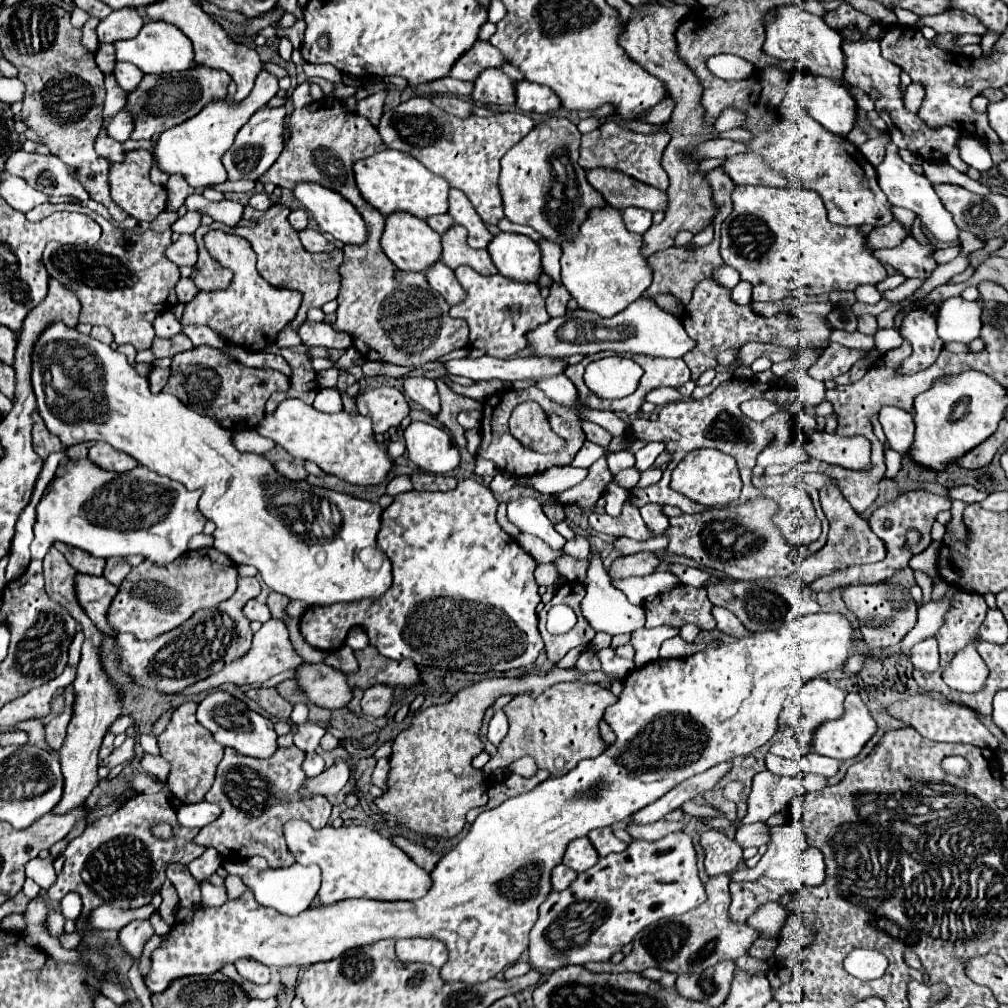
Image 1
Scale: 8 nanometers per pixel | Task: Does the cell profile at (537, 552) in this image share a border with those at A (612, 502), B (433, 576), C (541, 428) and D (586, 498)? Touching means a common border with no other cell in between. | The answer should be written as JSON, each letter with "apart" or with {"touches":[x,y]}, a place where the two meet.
{"A":"apart","B":{"touches":[525,551]},"C":"apart","D":"apart"}

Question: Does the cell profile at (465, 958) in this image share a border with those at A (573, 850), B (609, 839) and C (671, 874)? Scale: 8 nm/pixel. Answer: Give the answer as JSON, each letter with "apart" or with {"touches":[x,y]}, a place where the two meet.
{"A":{"touches":[567,845]},"B":{"touches":[597,828]},"C":{"touches":[535,921]}}

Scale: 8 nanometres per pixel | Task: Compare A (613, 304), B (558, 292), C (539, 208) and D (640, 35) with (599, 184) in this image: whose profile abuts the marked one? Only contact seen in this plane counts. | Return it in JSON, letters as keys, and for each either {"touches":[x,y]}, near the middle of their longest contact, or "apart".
{"A":{"touches":[613,206]},"B":"apart","C":{"touches":[595,188]},"D":{"touches":[666,200]}}

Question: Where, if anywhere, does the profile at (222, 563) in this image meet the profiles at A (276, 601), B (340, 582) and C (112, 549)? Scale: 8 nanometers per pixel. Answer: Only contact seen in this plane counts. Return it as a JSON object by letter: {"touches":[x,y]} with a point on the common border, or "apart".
{"A":"apart","B":{"touches":[228,557]},"C":{"touches":[164,564]}}

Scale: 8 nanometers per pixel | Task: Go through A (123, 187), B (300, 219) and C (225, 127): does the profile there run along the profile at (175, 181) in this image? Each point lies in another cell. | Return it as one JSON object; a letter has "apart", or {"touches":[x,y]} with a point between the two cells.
{"A":{"touches":[166,197]},"B":"apart","C":{"touches":[184,179]}}

